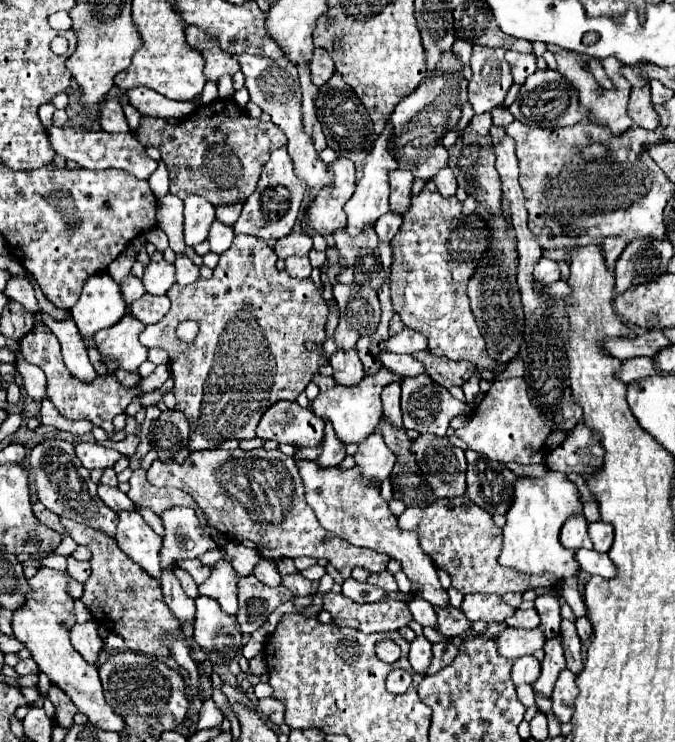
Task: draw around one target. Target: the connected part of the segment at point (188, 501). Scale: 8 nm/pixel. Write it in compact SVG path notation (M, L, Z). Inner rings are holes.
M143 468L133 472L129 484L131 484L131 490L127 492L127 496L135 502L135 506L147 506L155 514L161 514L163 510L167 510L171 506L189 506L189 508L195 506L195 500L187 492L183 492L179 488L151 486L147 482L147 478L145 478Z

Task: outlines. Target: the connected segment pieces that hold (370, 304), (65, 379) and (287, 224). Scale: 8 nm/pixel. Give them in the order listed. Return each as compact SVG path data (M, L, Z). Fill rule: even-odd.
M333 282L333 294L341 310L339 326L335 330L335 344L341 350L351 350L363 336L365 328L371 332L377 328L381 314L379 298L375 290L369 290L357 282L351 286Z
M33 330L27 336L23 336L19 340L19 344L21 344L21 354L25 356L25 360L39 366L45 372L45 376L47 376L47 398L55 404L59 414L65 416L65 418L71 418L71 420L85 418L85 420L91 420L95 426L103 428L107 434L115 434L113 418L117 414L123 414L125 408L131 404L131 400L141 394L141 390L139 390L141 382L137 382L133 388L125 388L115 378L117 368L109 368L109 364L105 366L107 368L105 376L97 376L97 380L93 380L93 382L77 380L63 364L61 346L59 346L59 340L53 332Z
M285 148L273 150L269 162L265 164L261 172L261 180L257 184L257 190L247 198L243 212L239 220L235 222L235 234L251 234L255 238L281 238L273 228L293 228L301 202L305 196L305 184L301 184L301 178L293 172L293 160L289 158Z

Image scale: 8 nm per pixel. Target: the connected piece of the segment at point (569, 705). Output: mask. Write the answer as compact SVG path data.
M563 670L557 678L557 684L553 688L551 696L551 712L560 720L561 723L571 721L573 716L573 704L579 694L579 688L575 684L575 674L569 670Z

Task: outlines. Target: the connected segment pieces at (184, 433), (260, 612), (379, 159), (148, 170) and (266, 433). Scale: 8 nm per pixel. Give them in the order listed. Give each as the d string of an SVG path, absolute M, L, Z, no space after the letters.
M167 410L163 412L153 424L151 424L151 432L149 432L149 440L151 440L151 446L153 450L157 450L159 458L163 462L177 462L181 464L187 456L189 456L189 448L187 448L187 440L189 440L189 424L185 420L185 416L177 410Z
M253 574L239 578L239 614L237 624L243 634L251 634L261 628L271 612L291 600L293 594L285 588L267 588Z
M387 120L385 130L383 130L381 136L377 138L375 148L371 150L369 160L367 160L367 164L365 164L365 168L363 168L363 170L365 170L365 176L363 176L363 180L357 182L355 194L353 194L351 200L345 204L345 214L347 214L347 218L349 218L349 222L347 222L347 232L349 232L351 236L361 234L363 228L373 226L379 216L383 216L385 212L391 210L391 208L389 208L389 172L391 172L391 170L397 170L397 160L391 156L389 144L387 144L389 138L391 138L391 132L393 132L391 128L393 128L393 126L391 126L391 120Z
M51 126L47 130L47 134L49 134L49 142L51 142L53 150L57 154L65 156L67 160L77 162L81 168L89 168L89 170L121 168L121 170L131 172L139 180L147 180L153 174L153 170L157 168L157 162L147 156L145 146L131 132L129 134L109 134L103 130L85 130L79 126L63 126L63 128Z
M277 402L261 418L257 436L277 440L279 444L301 444L305 448L319 446L323 440L325 422L311 408L301 408L297 402Z

